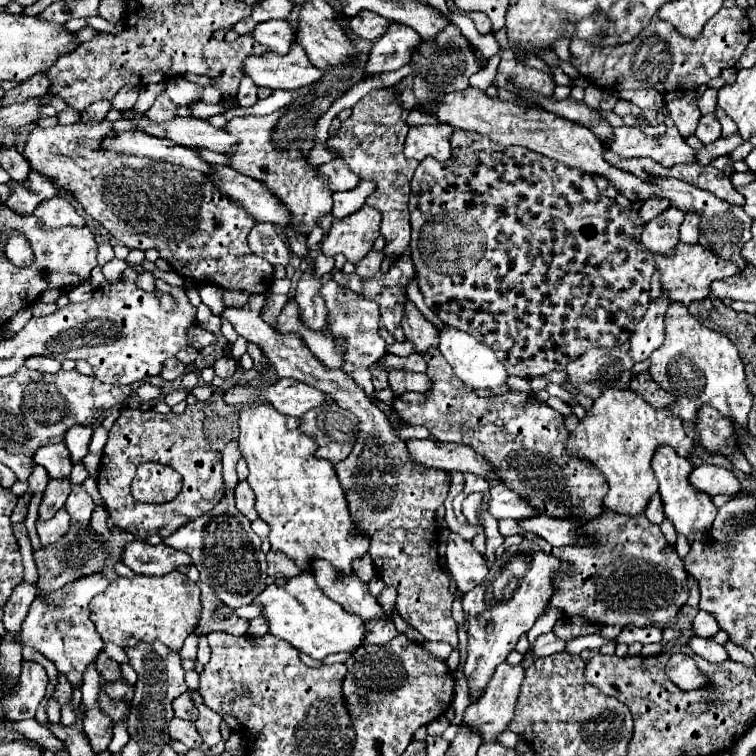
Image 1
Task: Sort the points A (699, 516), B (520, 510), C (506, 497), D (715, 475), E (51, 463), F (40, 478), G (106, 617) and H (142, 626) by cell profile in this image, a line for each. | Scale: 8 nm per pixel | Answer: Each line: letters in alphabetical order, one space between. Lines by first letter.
A
B C
D
E
F
G H

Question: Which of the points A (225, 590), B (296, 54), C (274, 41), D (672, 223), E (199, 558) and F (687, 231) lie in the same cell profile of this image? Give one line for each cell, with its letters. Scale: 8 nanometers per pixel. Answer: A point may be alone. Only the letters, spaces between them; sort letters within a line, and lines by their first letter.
A E
B
C
D
F

